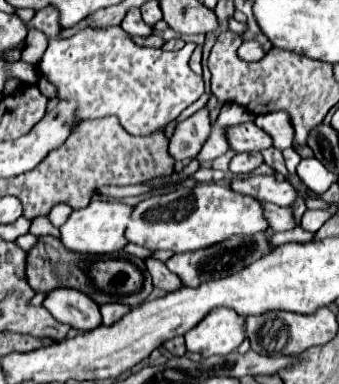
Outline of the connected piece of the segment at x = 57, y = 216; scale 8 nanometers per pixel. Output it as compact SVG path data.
M60 203L60 205L54 205L54 207L50 209L48 219L50 219L50 223L52 223L54 227L62 227L62 225L66 223L66 219L68 219L70 213L72 213L72 207Z

